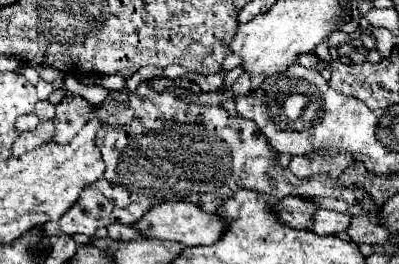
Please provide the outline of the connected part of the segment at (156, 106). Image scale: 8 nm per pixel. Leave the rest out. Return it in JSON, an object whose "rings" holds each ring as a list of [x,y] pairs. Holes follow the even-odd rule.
{"rings":[[[142,82],[134,92],[126,94],[120,90],[110,92],[110,96],[104,100],[104,104],[98,106],[96,112],[92,112],[92,104],[86,102],[80,96],[66,96],[58,106],[56,106],[56,134],[54,142],[66,144],[76,136],[76,132],[94,116],[102,120],[102,128],[98,132],[96,144],[102,152],[104,164],[106,164],[106,174],[102,180],[96,184],[88,186],[78,202],[62,216],[58,222],[46,222],[42,228],[46,230],[46,236],[62,236],[62,234],[86,234],[92,236],[100,226],[108,226],[114,222],[122,224],[134,224],[138,222],[152,206],[158,206],[162,202],[178,202],[186,200],[196,206],[200,206],[206,212],[214,212],[218,204],[212,200],[224,196],[230,198],[238,188],[248,188],[264,194],[272,194],[276,198],[286,198],[286,196],[304,196],[312,198],[320,208],[326,210],[336,210],[344,212],[348,216],[376,216],[380,212],[380,206],[372,202],[370,194],[362,186],[344,186],[340,184],[338,178],[332,178],[328,174],[316,174],[308,180],[296,178],[288,168],[280,166],[276,150],[268,146],[268,140],[264,134],[258,130],[258,126],[252,120],[240,118],[240,116],[230,116],[222,106],[200,106],[192,104],[186,100],[176,98],[170,94],[170,90],[164,92],[154,92],[148,82]],[[356,190],[362,192],[362,200],[356,198]]]}

